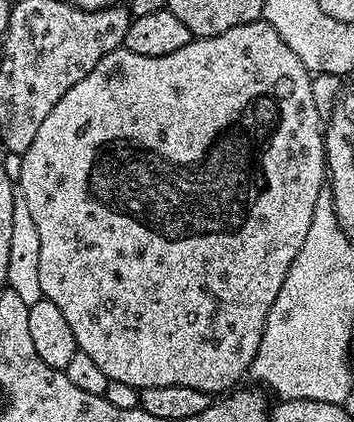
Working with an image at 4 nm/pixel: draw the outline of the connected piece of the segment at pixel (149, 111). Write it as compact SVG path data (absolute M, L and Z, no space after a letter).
M265 20L240 24L236 28L228 28L228 32L220 32L215 38L194 38L184 48L176 52L168 52L168 56L136 56L136 52L125 48L114 50L105 55L92 72L80 80L78 84L69 88L59 100L59 103L52 108L52 112L44 119L40 130L36 133L32 146L26 154L21 155L22 167L16 170L17 185L24 192L24 201L28 203L32 220L36 223L36 229L40 235L40 288L42 297L52 300L56 308L68 320L72 328L72 336L76 336L78 349L83 350L108 376L112 382L120 384L132 384L136 387L163 386L164 384L176 384L184 388L200 388L200 392L211 396L222 396L233 391L239 385L243 377L247 377L252 360L260 348L260 340L264 336L264 328L268 320L268 312L272 312L272 304L276 304L276 296L280 296L280 288L284 284L284 276L288 276L288 268L292 268L292 260L296 260L296 252L304 245L308 236L308 228L312 224L312 212L316 212L316 200L324 189L327 181L326 173L326 140L324 137L324 118L316 110L316 102L312 96L311 71L306 69L300 56L288 48L284 40L280 40L280 32L272 28Z

